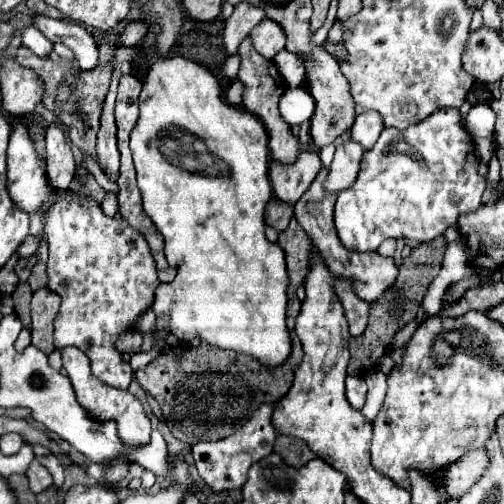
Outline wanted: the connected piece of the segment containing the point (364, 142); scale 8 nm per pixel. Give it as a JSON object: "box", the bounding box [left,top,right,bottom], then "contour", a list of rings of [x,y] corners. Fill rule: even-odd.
{"box":[350,111,384,151],"contour":[[[368,111],[368,113],[362,113],[356,117],[356,121],[350,129],[350,139],[360,143],[368,151],[380,137],[382,129],[384,129],[384,125],[382,125],[380,115],[376,111]]]}

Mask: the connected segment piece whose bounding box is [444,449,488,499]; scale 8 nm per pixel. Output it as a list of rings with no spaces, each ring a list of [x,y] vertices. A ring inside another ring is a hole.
[[[480,449],[480,451],[470,451],[462,461],[450,465],[444,477],[444,483],[448,487],[446,491],[448,497],[458,499],[460,495],[464,495],[474,485],[474,481],[484,473],[486,463],[488,463],[486,449]]]

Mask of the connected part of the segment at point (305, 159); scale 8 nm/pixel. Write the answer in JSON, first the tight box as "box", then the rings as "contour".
{"box":[270,151,322,205],"contour":[[[312,151],[300,153],[296,163],[284,165],[284,163],[270,163],[270,183],[274,189],[274,195],[284,201],[294,205],[310,187],[314,181],[316,173],[322,169],[320,157]]]}

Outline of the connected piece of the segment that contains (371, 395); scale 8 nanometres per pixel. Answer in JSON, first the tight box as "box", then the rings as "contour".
{"box":[362,371,386,421],"contour":[[[376,371],[376,373],[368,373],[366,377],[366,385],[368,385],[368,399],[366,405],[362,407],[362,415],[372,421],[378,413],[378,409],[382,407],[384,395],[386,395],[386,375]]]}

